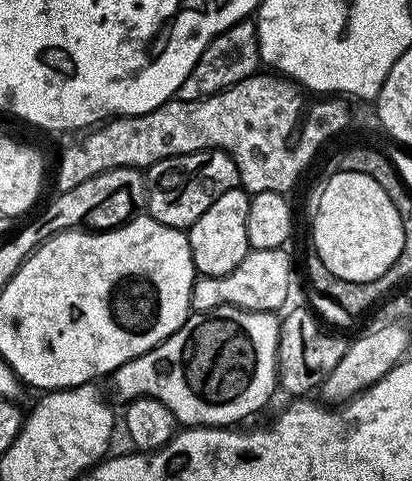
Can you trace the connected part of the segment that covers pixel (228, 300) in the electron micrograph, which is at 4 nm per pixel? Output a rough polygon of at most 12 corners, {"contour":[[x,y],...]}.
{"contour":[[286,247],[251,250],[199,276],[192,312],[278,313],[291,292]]}

